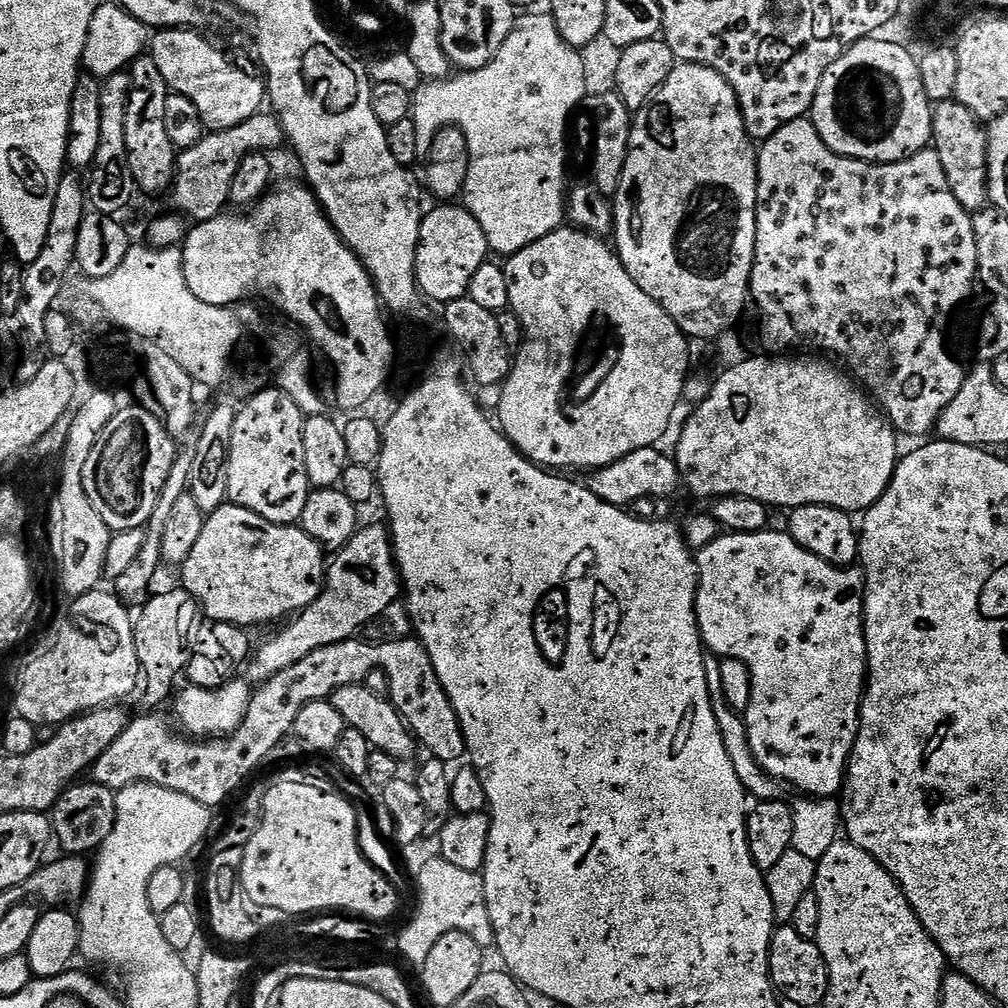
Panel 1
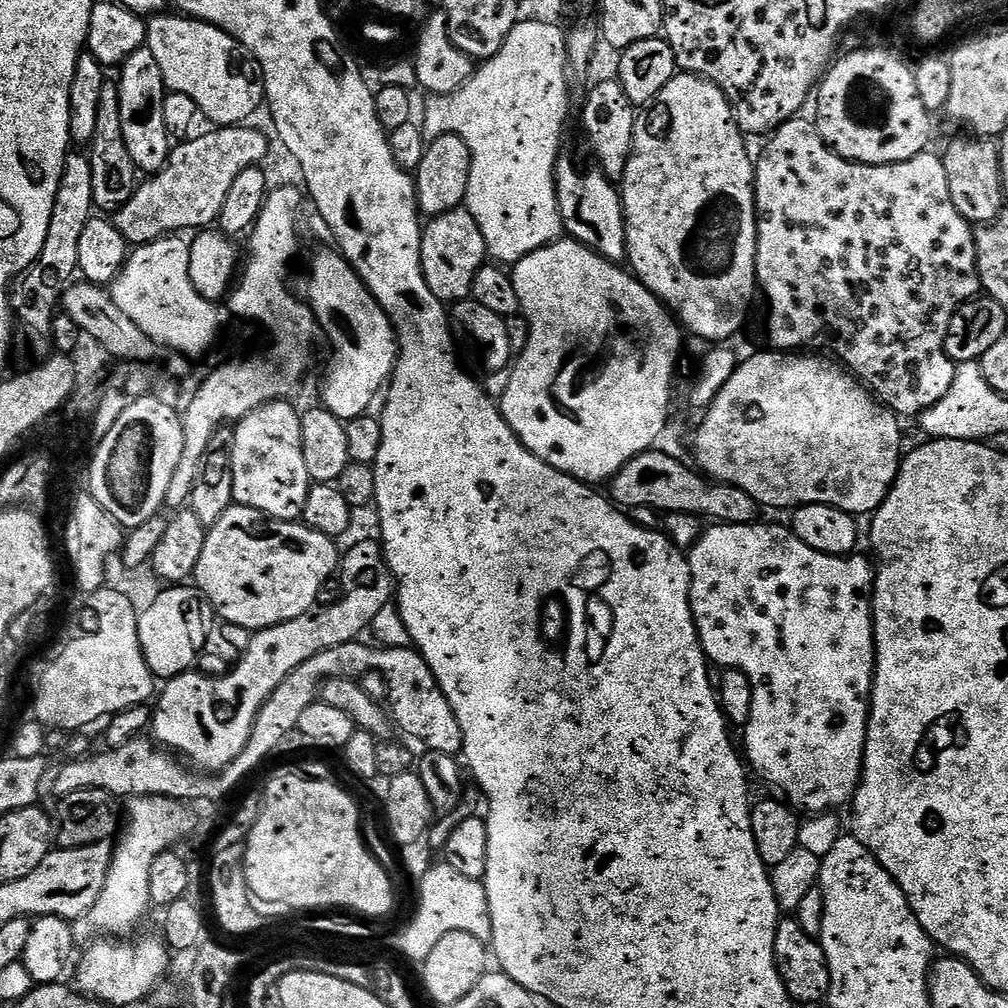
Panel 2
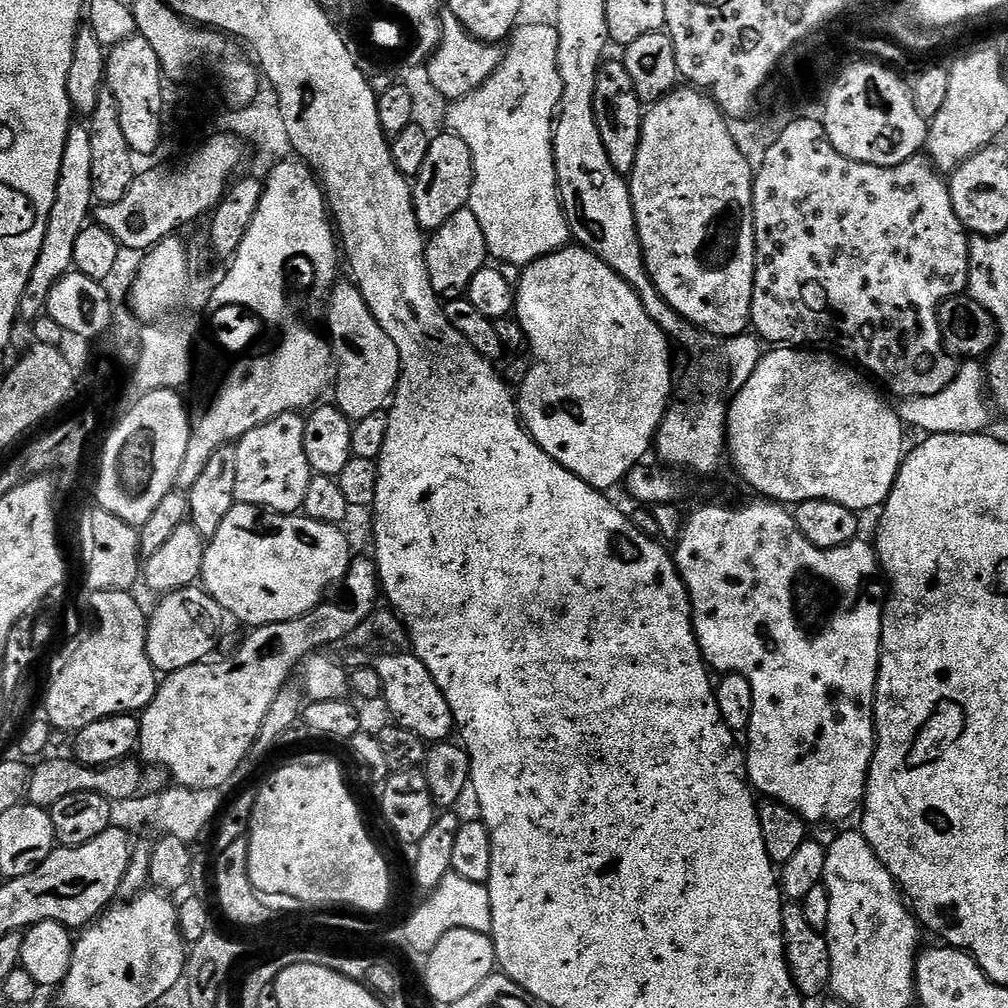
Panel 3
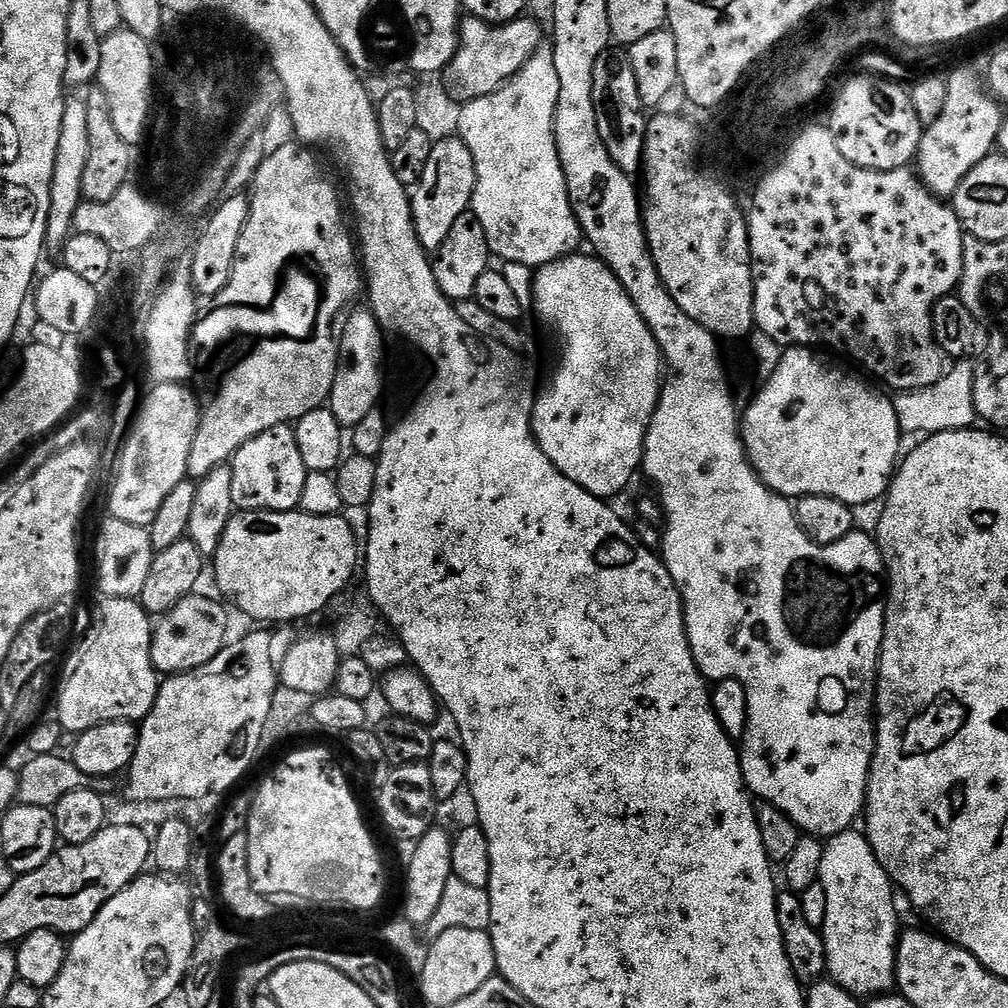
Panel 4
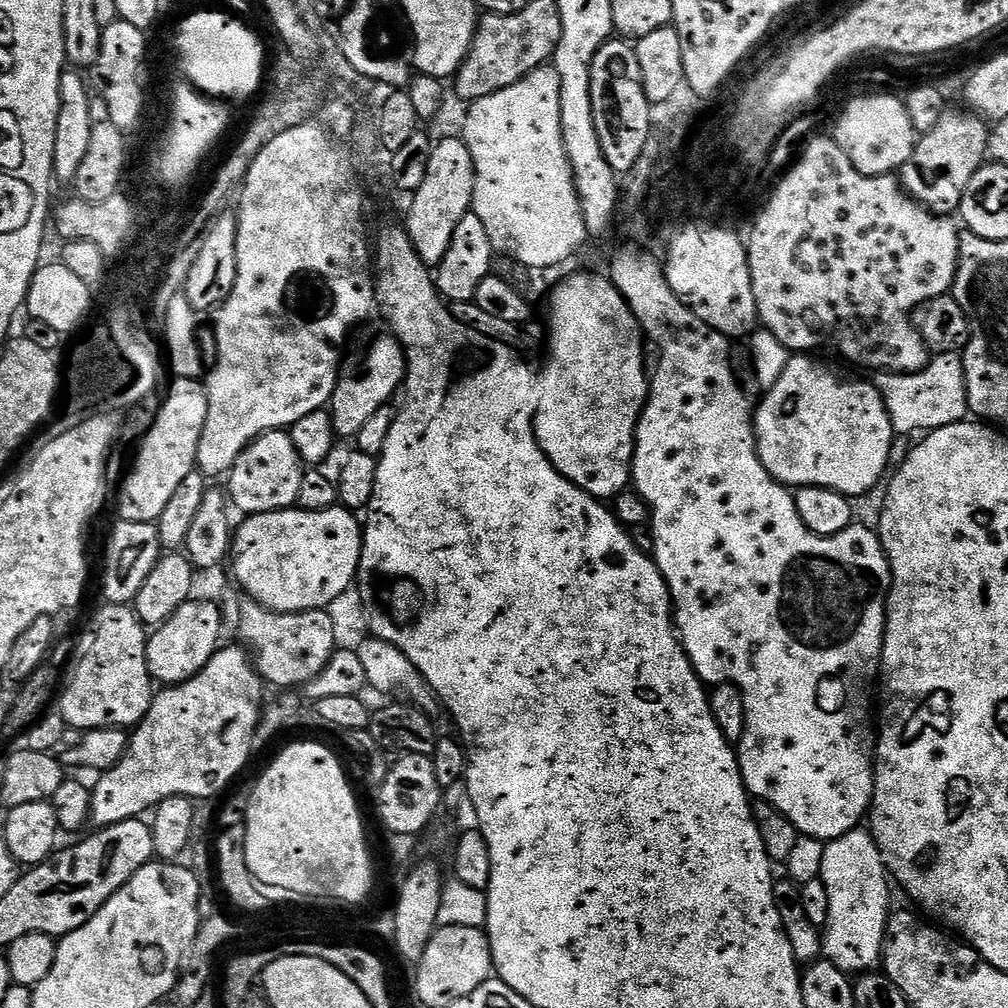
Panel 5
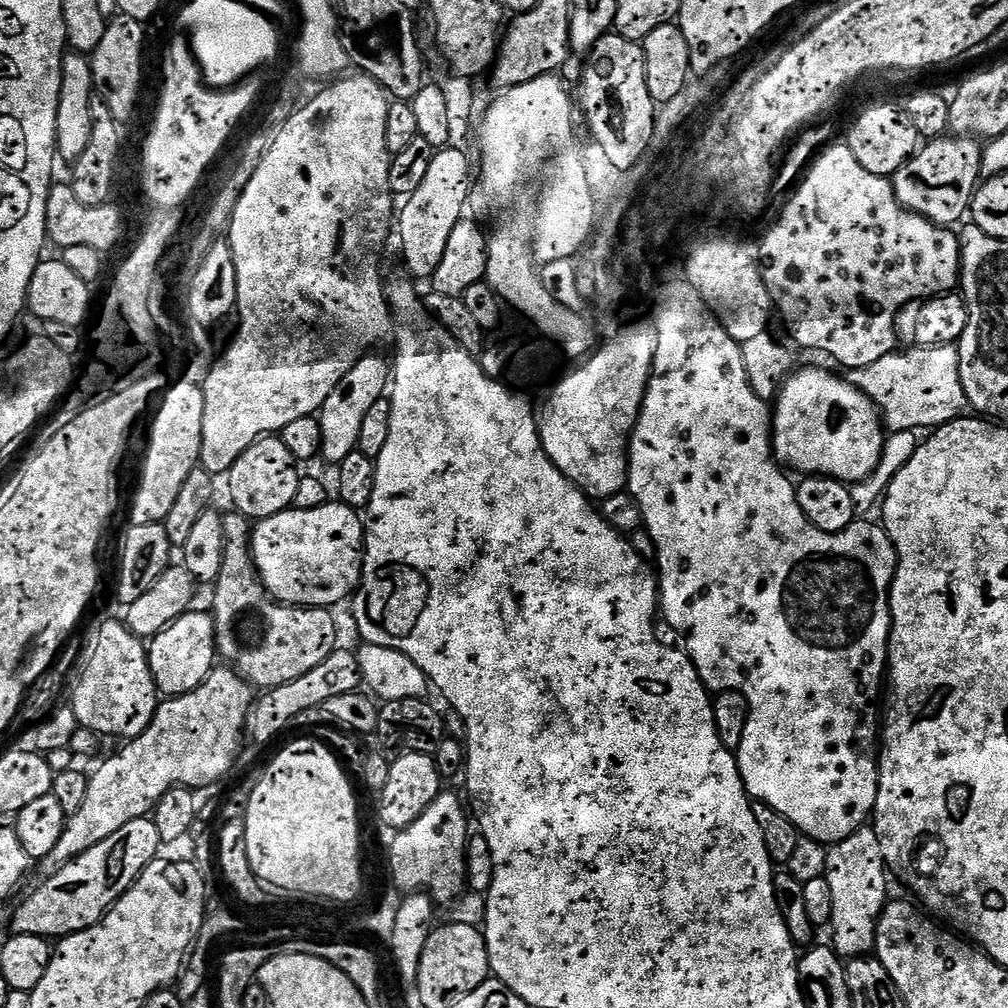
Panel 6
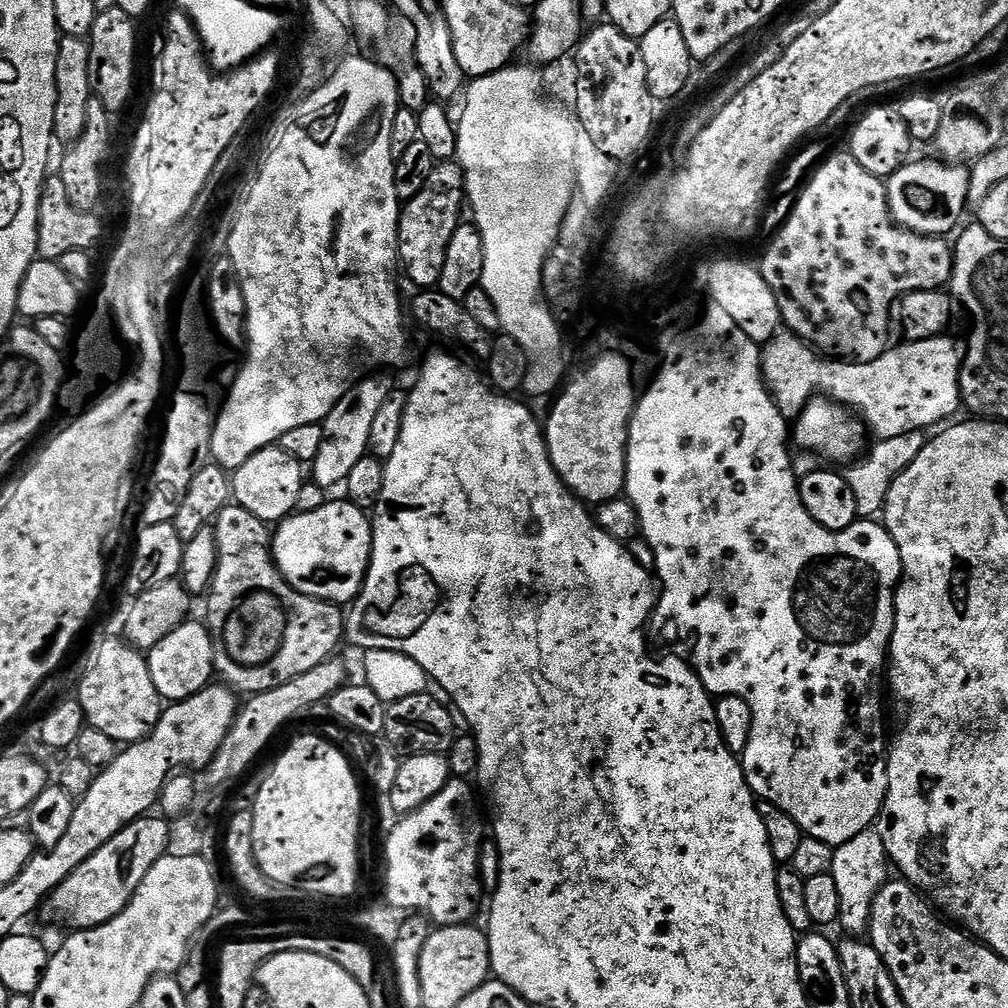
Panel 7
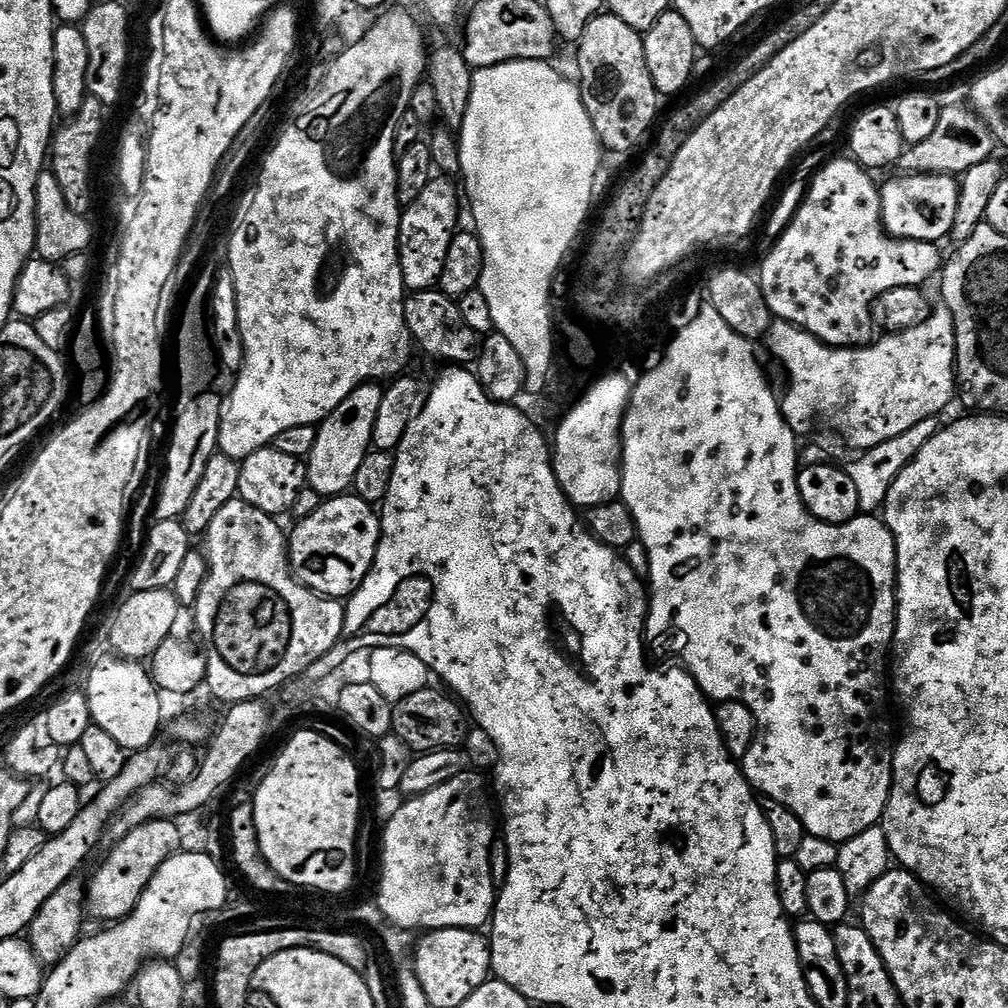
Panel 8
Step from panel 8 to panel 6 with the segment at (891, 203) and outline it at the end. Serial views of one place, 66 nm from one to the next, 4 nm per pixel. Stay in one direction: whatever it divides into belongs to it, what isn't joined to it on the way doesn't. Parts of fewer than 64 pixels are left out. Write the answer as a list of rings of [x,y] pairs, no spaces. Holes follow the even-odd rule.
[[[948,134],[939,140],[927,141],[916,155],[891,177],[898,202],[903,208],[909,208],[934,224],[959,225],[969,215],[972,195],[976,193],[982,180],[981,151],[981,145],[975,139],[962,136]]]

